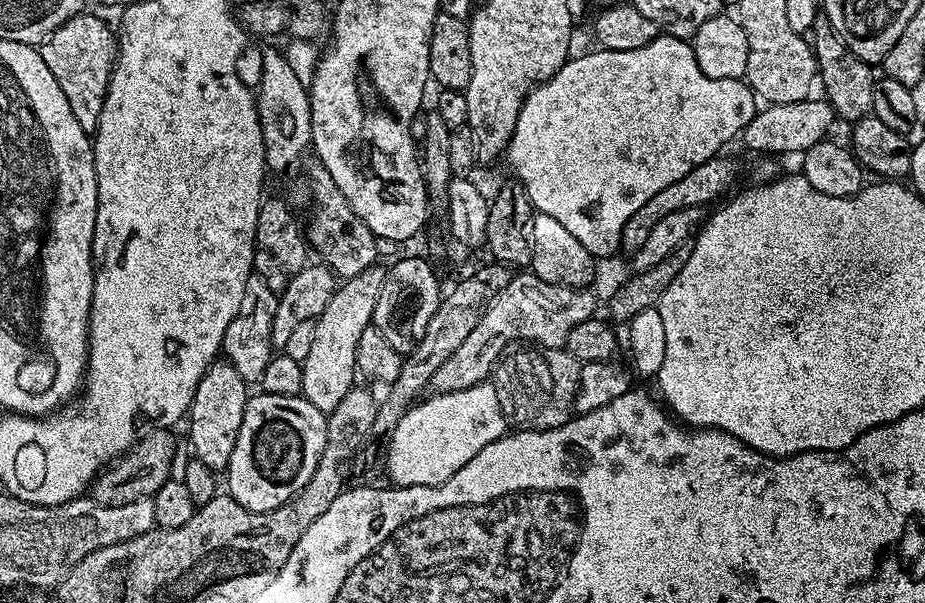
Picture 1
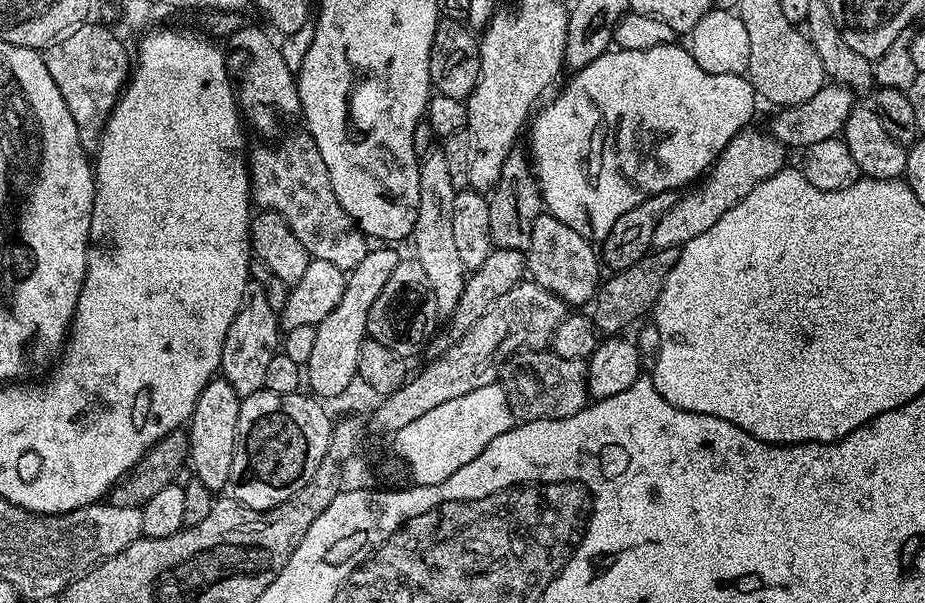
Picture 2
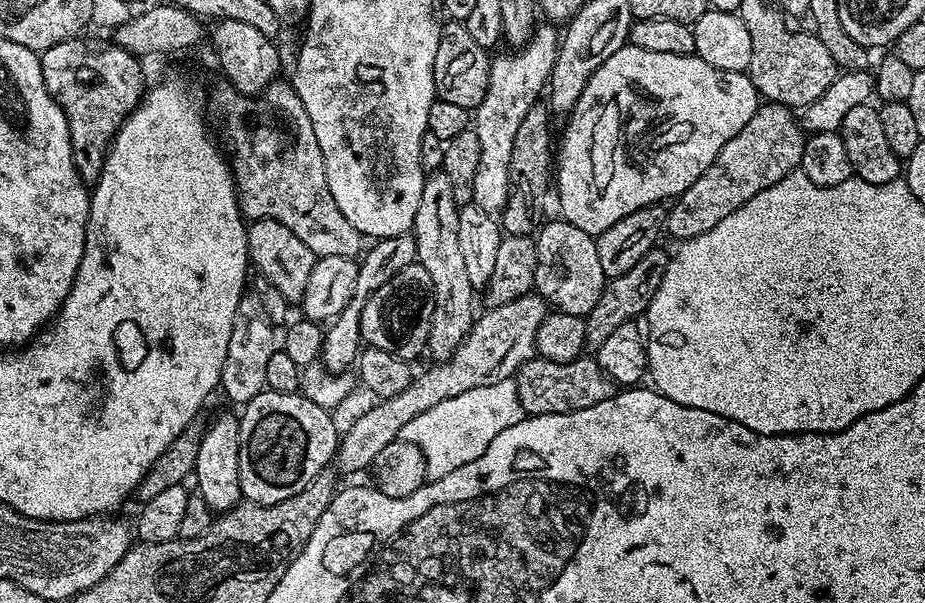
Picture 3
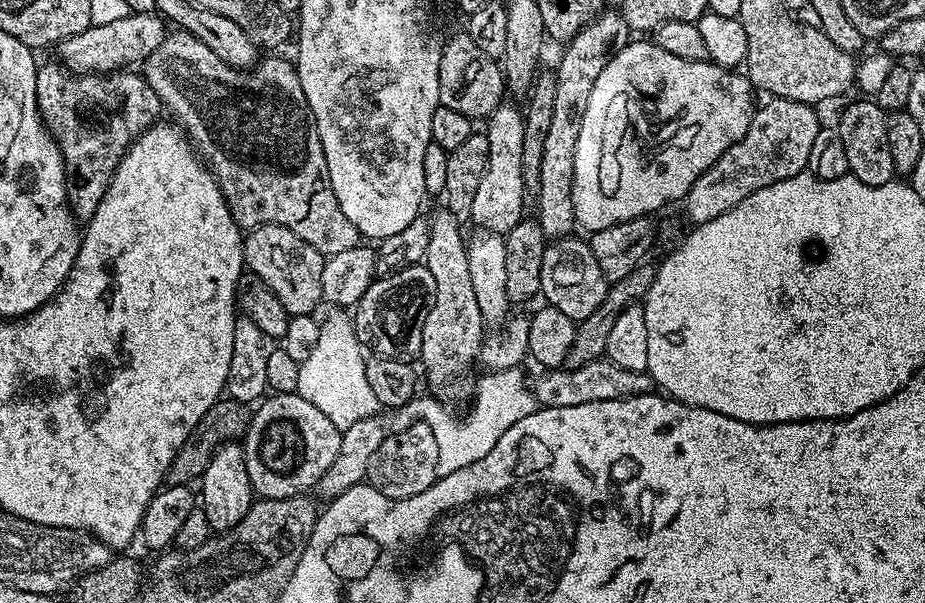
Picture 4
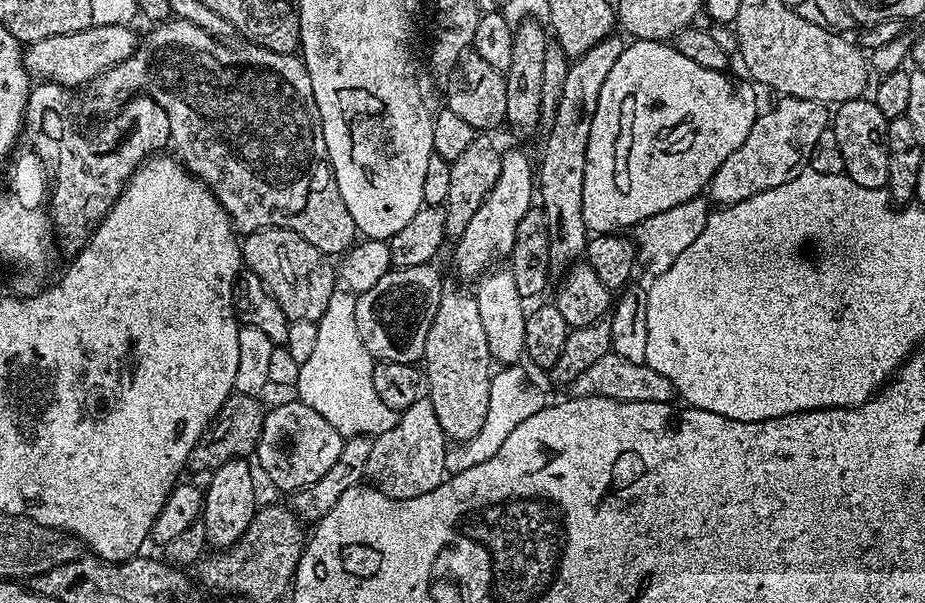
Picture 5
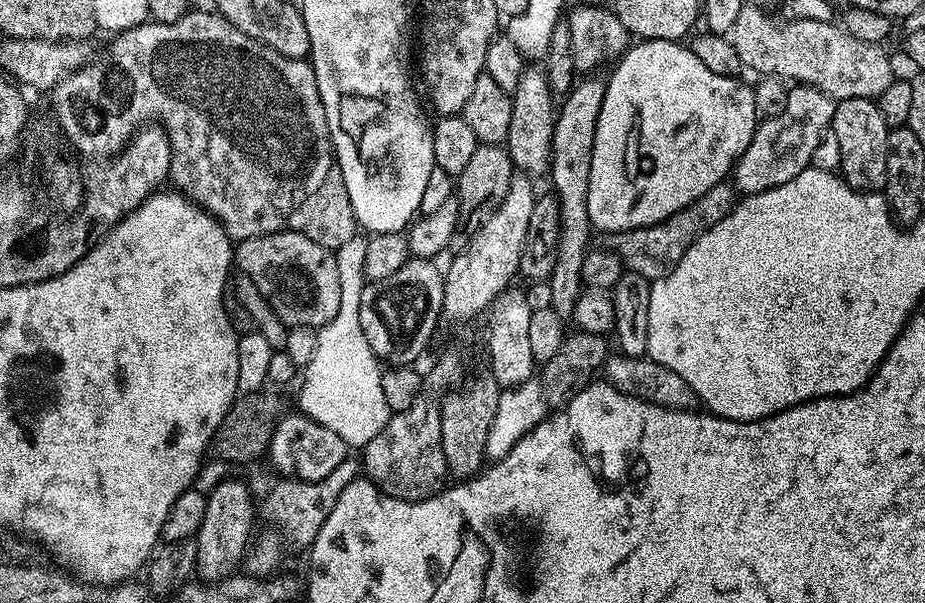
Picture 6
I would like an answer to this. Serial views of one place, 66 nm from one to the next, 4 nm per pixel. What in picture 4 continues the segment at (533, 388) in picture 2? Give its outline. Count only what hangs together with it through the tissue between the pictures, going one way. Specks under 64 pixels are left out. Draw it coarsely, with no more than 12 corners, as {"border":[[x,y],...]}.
{"border":[[607,358],[540,375],[545,408],[582,406],[654,388],[647,372]]}

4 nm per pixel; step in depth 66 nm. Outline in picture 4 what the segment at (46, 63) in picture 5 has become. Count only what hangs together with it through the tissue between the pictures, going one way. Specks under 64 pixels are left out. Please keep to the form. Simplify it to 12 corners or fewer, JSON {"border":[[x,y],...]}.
{"border":[[133,12],[58,45],[74,73],[147,61],[166,35],[163,16]]}

